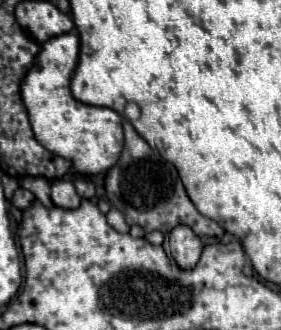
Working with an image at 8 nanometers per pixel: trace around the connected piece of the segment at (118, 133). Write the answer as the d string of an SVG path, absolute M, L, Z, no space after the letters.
M61 34L61 36L55 36L53 40L47 40L37 56L37 62L35 62L37 68L31 68L21 84L21 96L23 96L23 104L29 112L29 120L31 120L31 126L33 126L33 132L39 144L43 144L49 152L71 160L73 166L81 174L101 174L101 172L107 172L121 154L121 148L123 148L121 116L111 108L87 106L73 98L69 84L71 84L71 76L75 72L77 60L79 60L79 36L77 34Z

